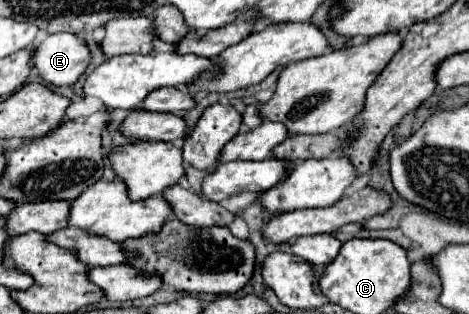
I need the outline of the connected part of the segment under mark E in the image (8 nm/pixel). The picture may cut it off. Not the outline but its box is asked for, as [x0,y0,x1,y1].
[32,34,90,86]

